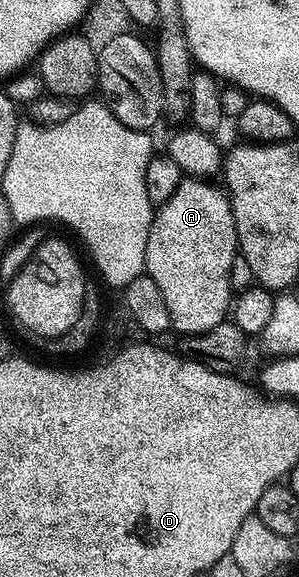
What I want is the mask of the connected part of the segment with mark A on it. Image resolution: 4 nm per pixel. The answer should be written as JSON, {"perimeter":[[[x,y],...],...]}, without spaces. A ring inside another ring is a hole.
{"perimeter":[[[184,178],[177,186],[177,190],[164,204],[158,205],[153,216],[153,223],[149,230],[149,242],[145,246],[145,272],[157,282],[157,290],[161,290],[161,298],[165,300],[165,310],[169,312],[171,328],[180,332],[180,337],[199,336],[205,330],[213,330],[213,326],[224,323],[228,319],[229,309],[232,307],[233,291],[231,292],[231,267],[237,260],[237,241],[235,239],[235,219],[231,209],[230,199],[225,195],[222,187],[213,188],[212,183],[201,178]]]}

